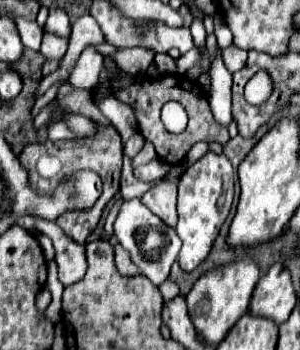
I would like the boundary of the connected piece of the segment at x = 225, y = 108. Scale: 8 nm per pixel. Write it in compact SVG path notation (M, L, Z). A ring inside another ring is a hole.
M217 51L217 59L211 69L211 89L207 93L211 111L223 127L227 127L232 121L232 74L225 69L221 51Z

